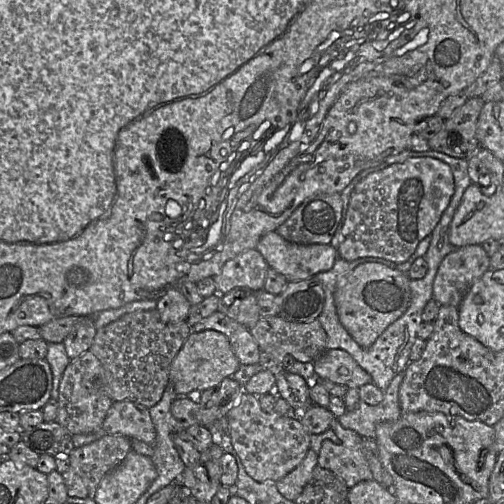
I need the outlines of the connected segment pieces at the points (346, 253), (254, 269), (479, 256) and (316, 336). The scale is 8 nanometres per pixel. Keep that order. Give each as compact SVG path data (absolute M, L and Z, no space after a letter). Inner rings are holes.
M411 157L370 173L352 192L341 229L341 242L337 247L338 257L346 261L363 257L380 257L394 263L407 261L414 254L419 242L431 235L448 207L454 191L455 183L450 166L437 158Z
M248 249L227 261L213 277L217 294L224 295L235 288L263 290L269 270L270 267L261 253L257 249Z
M479 245L455 248L442 260L433 282L433 299L459 307L473 283L490 269L490 257Z
M279 315L261 317L250 331L259 346L262 357L275 363L282 363L286 355L291 355L303 363L314 362L326 351L327 334L318 319L308 323L295 323Z

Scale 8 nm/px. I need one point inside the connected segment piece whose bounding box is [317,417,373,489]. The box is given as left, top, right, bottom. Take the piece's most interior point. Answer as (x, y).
(347, 461)

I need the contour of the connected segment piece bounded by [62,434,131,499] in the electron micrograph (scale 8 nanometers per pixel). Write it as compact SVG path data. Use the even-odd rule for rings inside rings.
M107 434L92 443L74 448L69 454L69 468L62 473L68 496L94 499L102 478L115 469L130 451L131 439L118 434Z

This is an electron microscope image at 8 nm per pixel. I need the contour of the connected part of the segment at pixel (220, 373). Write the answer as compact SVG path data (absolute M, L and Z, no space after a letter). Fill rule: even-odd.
M215 330L192 332L170 364L169 381L178 396L192 391L204 391L218 385L223 379L232 377L240 367L228 338Z

